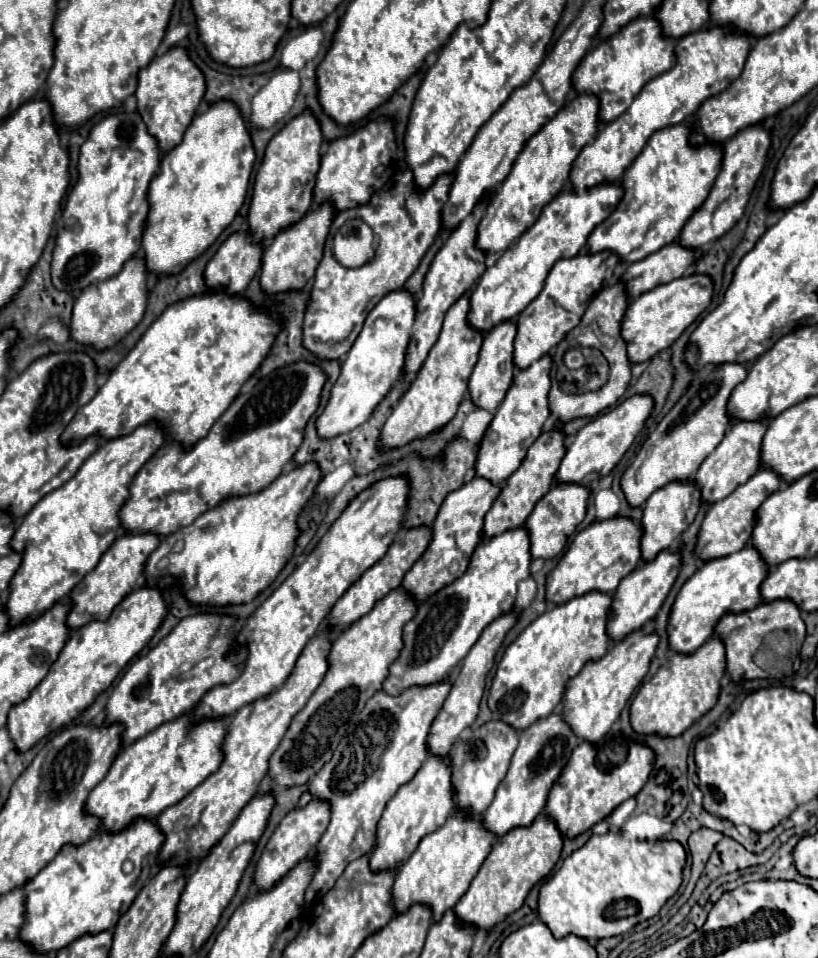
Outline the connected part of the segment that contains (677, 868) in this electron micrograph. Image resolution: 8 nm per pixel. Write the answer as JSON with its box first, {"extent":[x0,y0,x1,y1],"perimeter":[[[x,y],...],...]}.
{"extent":[539,834,685,940],"perimeter":[[[593,834],[587,844],[565,858],[563,866],[547,878],[539,892],[539,918],[549,926],[555,938],[565,938],[569,934],[601,940],[609,936],[623,934],[635,924],[659,914],[663,904],[679,890],[681,874],[685,866],[685,848],[675,840],[639,842],[625,834]]]}

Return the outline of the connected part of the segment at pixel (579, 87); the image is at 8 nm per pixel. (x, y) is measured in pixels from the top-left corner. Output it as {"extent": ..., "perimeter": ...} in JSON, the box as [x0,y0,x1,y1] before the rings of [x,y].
{"extent":[571,18,675,122],"perimeter":[[[637,18],[629,22],[625,28],[621,28],[615,36],[611,36],[607,42],[599,42],[579,64],[579,68],[573,72],[571,84],[575,94],[593,94],[599,98],[599,120],[609,122],[621,116],[625,108],[633,102],[637,92],[661,72],[667,72],[673,66],[675,60],[675,40],[665,38],[661,34],[659,22],[649,18]]]}

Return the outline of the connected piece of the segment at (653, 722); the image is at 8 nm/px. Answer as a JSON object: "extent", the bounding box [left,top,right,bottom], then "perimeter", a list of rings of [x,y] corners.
{"extent":[629,638,725,736],"perimeter":[[[709,638],[697,652],[685,656],[685,654],[673,654],[669,658],[669,662],[665,666],[659,668],[659,672],[645,682],[639,692],[635,694],[631,708],[629,708],[629,720],[631,720],[631,728],[637,734],[643,736],[681,736],[681,732],[685,732],[693,722],[697,722],[703,714],[707,714],[719,696],[719,682],[725,674],[725,646],[719,638]]]}

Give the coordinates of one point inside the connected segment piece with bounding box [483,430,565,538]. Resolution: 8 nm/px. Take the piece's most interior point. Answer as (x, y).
(530, 482)

